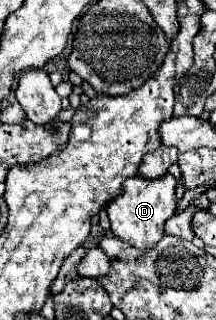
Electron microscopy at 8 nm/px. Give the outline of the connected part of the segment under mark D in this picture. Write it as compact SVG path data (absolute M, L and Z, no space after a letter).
M165 173L159 179L145 179L141 175L129 177L123 183L123 195L119 195L107 205L107 215L111 221L113 235L139 249L153 247L163 237L165 221L177 211L175 185L177 185L177 179L171 173Z

